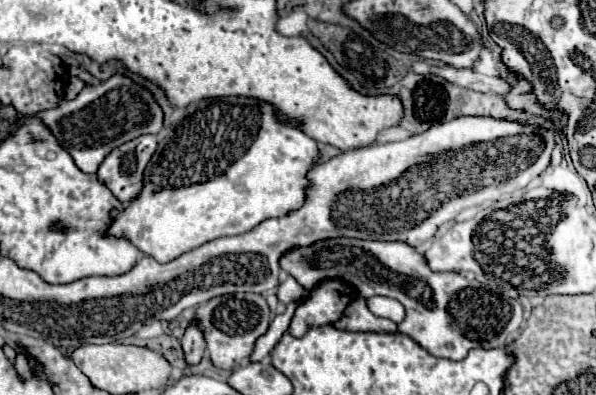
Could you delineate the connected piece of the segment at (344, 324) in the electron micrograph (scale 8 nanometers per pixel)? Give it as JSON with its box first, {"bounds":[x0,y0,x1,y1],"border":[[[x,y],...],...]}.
{"bounds":[335,298,397,333],"border":[[[356,298],[345,310],[343,318],[335,322],[337,328],[347,328],[352,332],[376,332],[394,333],[397,332],[397,324],[387,318],[377,318],[369,312],[365,298]]]}

